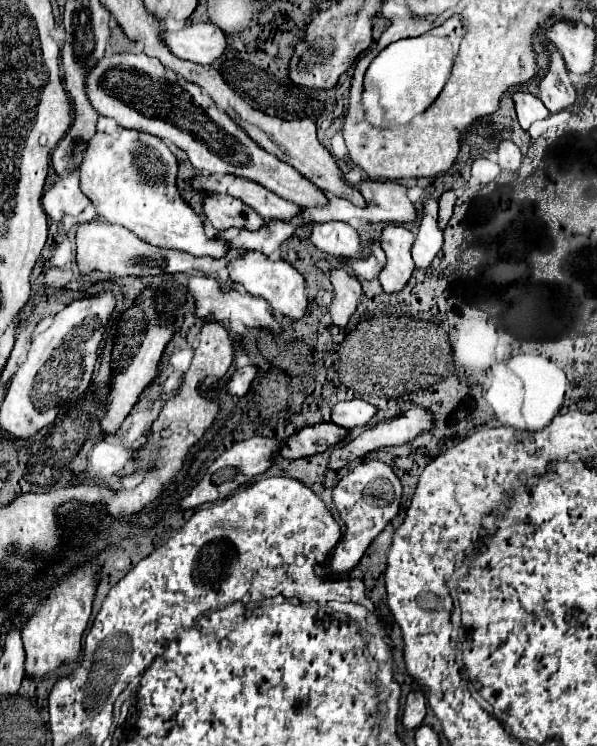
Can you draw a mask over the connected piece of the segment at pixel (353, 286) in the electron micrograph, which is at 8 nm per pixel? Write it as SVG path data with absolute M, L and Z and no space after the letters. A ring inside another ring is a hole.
M343 268L331 270L331 284L335 294L329 304L329 314L335 326L345 326L361 298L361 284Z

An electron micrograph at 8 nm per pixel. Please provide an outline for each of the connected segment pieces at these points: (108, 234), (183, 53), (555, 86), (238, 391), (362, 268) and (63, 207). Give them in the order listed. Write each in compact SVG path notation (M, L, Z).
M95 218L91 222L79 224L77 234L77 266L79 266L79 274L87 276L95 270L107 274L109 278L123 278L123 276L155 276L155 274L163 274L163 272L217 272L225 268L225 260L211 260L211 258L195 258L191 254L179 252L179 250L167 250L167 248L159 248L159 246L151 246L143 240L139 240L135 234L131 234L129 230L125 230L123 226L113 226L109 222L105 222L105 218Z
M213 22L189 24L177 32L163 32L163 44L181 60L195 64L211 64L225 50L225 34Z
M545 46L545 52L549 56L549 68L539 82L539 100L549 112L561 112L577 102L577 92L567 76L561 54L551 46Z
M245 366L245 368L237 368L229 382L225 384L225 390L231 394L231 396L245 396L251 388L251 382L253 378L257 376L257 368L255 366Z
M379 242L371 244L371 252L365 258L357 258L351 262L353 272L357 274L359 280L373 280L379 276L379 272L385 266L385 254L379 246Z
M69 174L65 178L59 178L49 190L45 190L41 198L43 210L55 220L61 222L65 214L77 216L81 214L91 202L79 188L77 174Z

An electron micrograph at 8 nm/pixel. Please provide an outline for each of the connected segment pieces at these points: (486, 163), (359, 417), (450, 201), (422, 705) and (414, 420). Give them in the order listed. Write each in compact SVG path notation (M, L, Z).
M475 156L473 158L471 176L475 180L479 180L481 184L489 184L489 182L493 182L497 178L497 174L499 174L499 168L497 168L497 164L493 160L489 160L485 156Z
M347 400L347 402L337 402L331 408L331 420L341 428L355 428L355 426L365 426L375 416L375 412L377 408L367 404L365 400Z
M453 190L443 192L439 198L439 218L437 218L437 224L441 226L441 230L447 226L451 214L453 214L453 206L455 206L455 192Z
M409 692L405 698L405 706L403 706L403 716L401 716L401 726L405 730L413 730L419 728L419 724L423 722L427 712L427 700L423 692Z
M415 406L407 412L403 412L401 416L395 416L391 420L381 420L377 426L361 432L355 440L347 442L345 446L335 448L331 452L327 468L339 470L351 460L351 456L355 460L355 458L361 458L361 456L377 450L377 448L405 444L405 442L413 440L415 436L419 436L421 432L431 430L431 428L433 428L431 412Z

